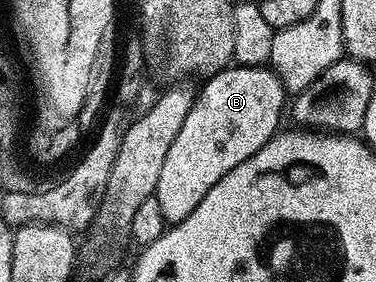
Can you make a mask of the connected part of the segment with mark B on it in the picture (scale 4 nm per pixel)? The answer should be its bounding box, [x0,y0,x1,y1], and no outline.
[154,63,288,223]

